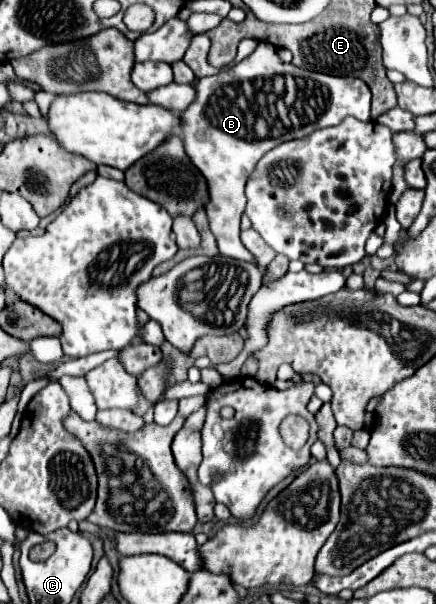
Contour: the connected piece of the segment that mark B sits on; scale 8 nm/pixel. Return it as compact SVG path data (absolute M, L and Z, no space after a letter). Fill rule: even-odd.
M260 42L258 48L234 64L232 70L198 78L192 86L196 98L180 114L180 130L188 158L208 182L210 200L206 204L206 216L210 230L216 236L222 256L254 262L254 256L240 242L240 216L246 206L244 184L256 162L278 144L304 138L326 126L336 126L346 116L368 122L370 88L360 78L330 76L286 64L268 42ZM280 76L292 76L298 82L294 106L288 106L284 100L286 86L274 86L274 80ZM298 100L302 106L298 106Z

